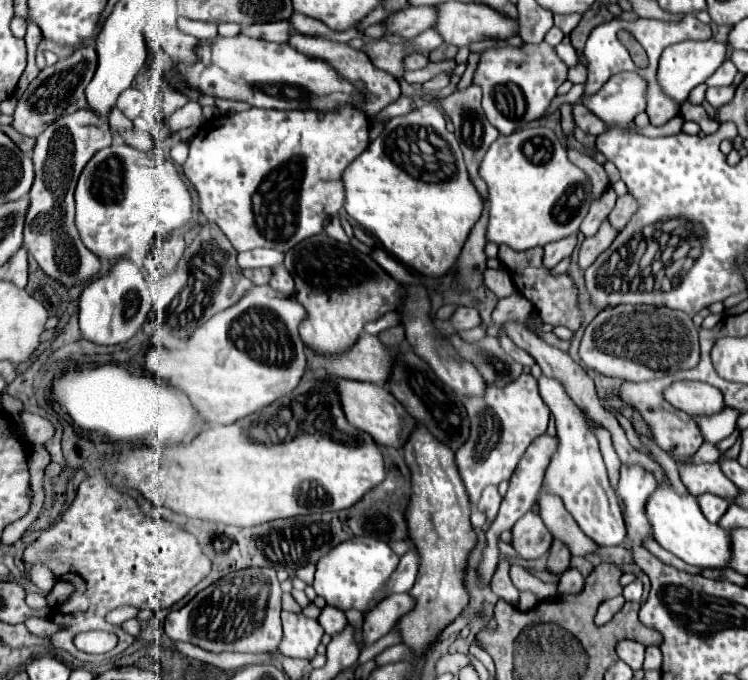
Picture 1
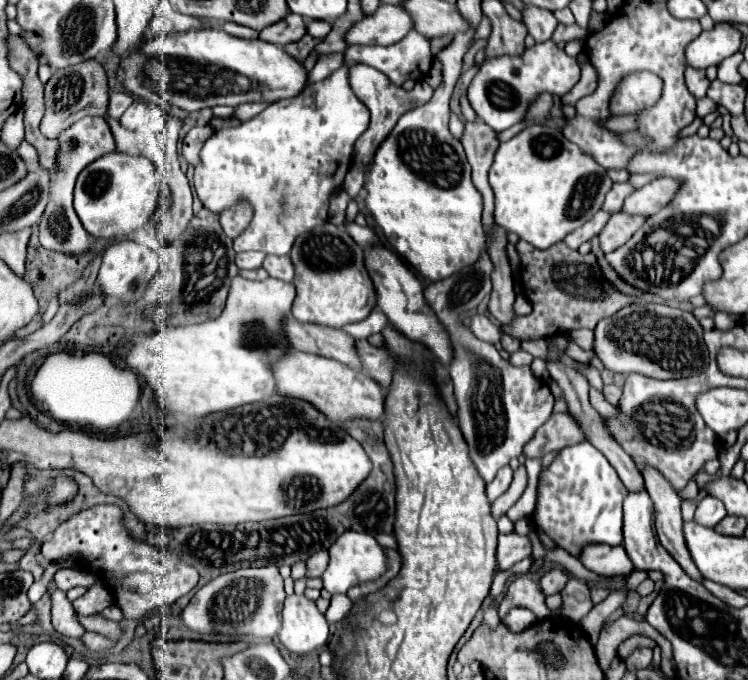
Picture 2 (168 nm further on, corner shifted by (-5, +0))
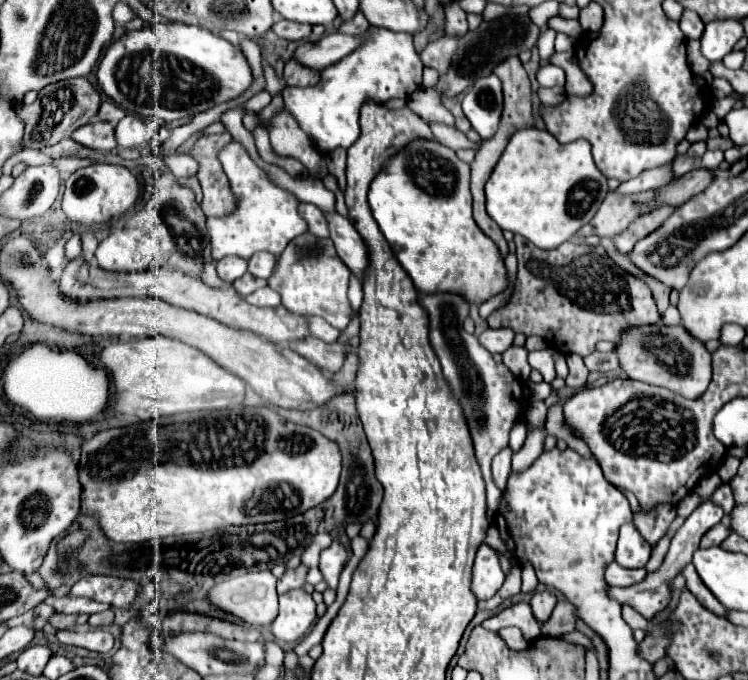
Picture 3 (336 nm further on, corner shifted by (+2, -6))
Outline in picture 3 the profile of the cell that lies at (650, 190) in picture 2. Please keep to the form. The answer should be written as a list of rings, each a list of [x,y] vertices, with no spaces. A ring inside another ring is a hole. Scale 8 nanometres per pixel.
[[[691,170],[685,176],[671,180],[659,190],[657,200],[663,204],[671,206],[681,206],[689,198],[701,194],[709,184],[713,182],[713,172],[711,170]]]

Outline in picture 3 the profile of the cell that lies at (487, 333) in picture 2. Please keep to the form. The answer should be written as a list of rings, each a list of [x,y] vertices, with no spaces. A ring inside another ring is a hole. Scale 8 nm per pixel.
[[[487,328],[487,330],[479,336],[479,342],[481,342],[491,354],[497,354],[497,352],[505,352],[507,348],[511,348],[513,338],[515,338],[515,332],[513,332],[511,328],[499,328],[499,330]]]

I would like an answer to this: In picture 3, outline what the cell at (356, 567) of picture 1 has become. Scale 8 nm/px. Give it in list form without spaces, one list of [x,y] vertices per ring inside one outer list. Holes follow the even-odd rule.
[[[333,540],[333,544],[321,552],[319,570],[323,572],[325,582],[327,582],[329,588],[333,588],[333,590],[337,588],[339,574],[341,574],[343,566],[345,566],[345,560],[347,560],[347,550],[345,550],[337,540]]]

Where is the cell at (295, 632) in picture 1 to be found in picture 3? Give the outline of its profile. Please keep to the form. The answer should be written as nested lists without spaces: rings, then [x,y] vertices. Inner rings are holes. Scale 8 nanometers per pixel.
[[[303,588],[289,590],[279,596],[279,614],[271,624],[271,632],[277,640],[299,642],[315,622],[315,602]]]

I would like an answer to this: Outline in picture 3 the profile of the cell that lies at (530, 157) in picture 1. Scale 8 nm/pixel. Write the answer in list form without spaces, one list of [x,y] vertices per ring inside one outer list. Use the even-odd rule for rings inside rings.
[[[525,128],[511,136],[503,156],[499,158],[491,178],[487,180],[485,194],[487,194],[487,214],[499,224],[499,228],[529,238],[537,248],[551,250],[571,240],[573,234],[597,214],[607,194],[607,178],[595,166],[589,142],[575,140],[569,144],[561,144],[547,130]]]

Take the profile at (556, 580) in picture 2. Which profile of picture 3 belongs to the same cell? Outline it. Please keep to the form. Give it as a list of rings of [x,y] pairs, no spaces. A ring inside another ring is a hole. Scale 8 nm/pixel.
[[[535,592],[529,604],[531,604],[533,616],[537,618],[537,622],[545,622],[557,604],[557,598],[549,592]]]

